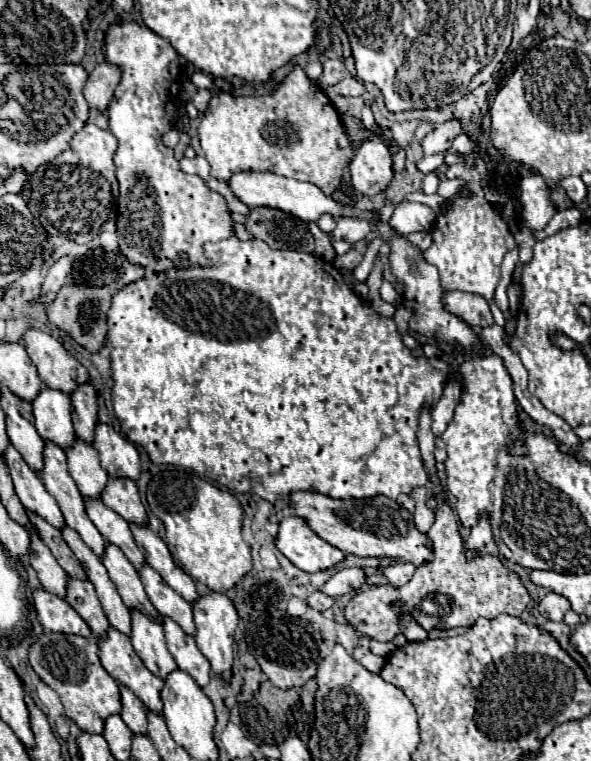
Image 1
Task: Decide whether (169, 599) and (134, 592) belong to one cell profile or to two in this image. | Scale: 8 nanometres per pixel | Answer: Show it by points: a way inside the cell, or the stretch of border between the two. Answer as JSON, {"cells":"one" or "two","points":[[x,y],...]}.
{"cells":"two","points":[[138,570],[138,575],[140,576],[141,582],[143,583],[144,589],[146,590],[148,599],[150,599],[152,605],[156,608],[157,612]]}

